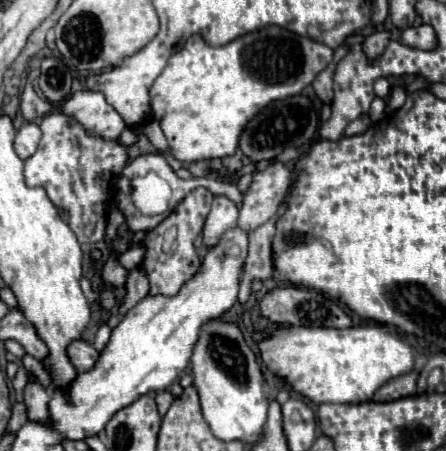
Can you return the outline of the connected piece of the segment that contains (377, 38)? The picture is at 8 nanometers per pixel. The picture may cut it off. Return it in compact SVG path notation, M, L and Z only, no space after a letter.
M380 30L380 32L372 32L370 36L366 36L366 40L364 40L364 52L370 56L370 58L376 58L376 56L380 56L384 50L386 50L386 46L388 46L388 42L390 42L390 30Z

